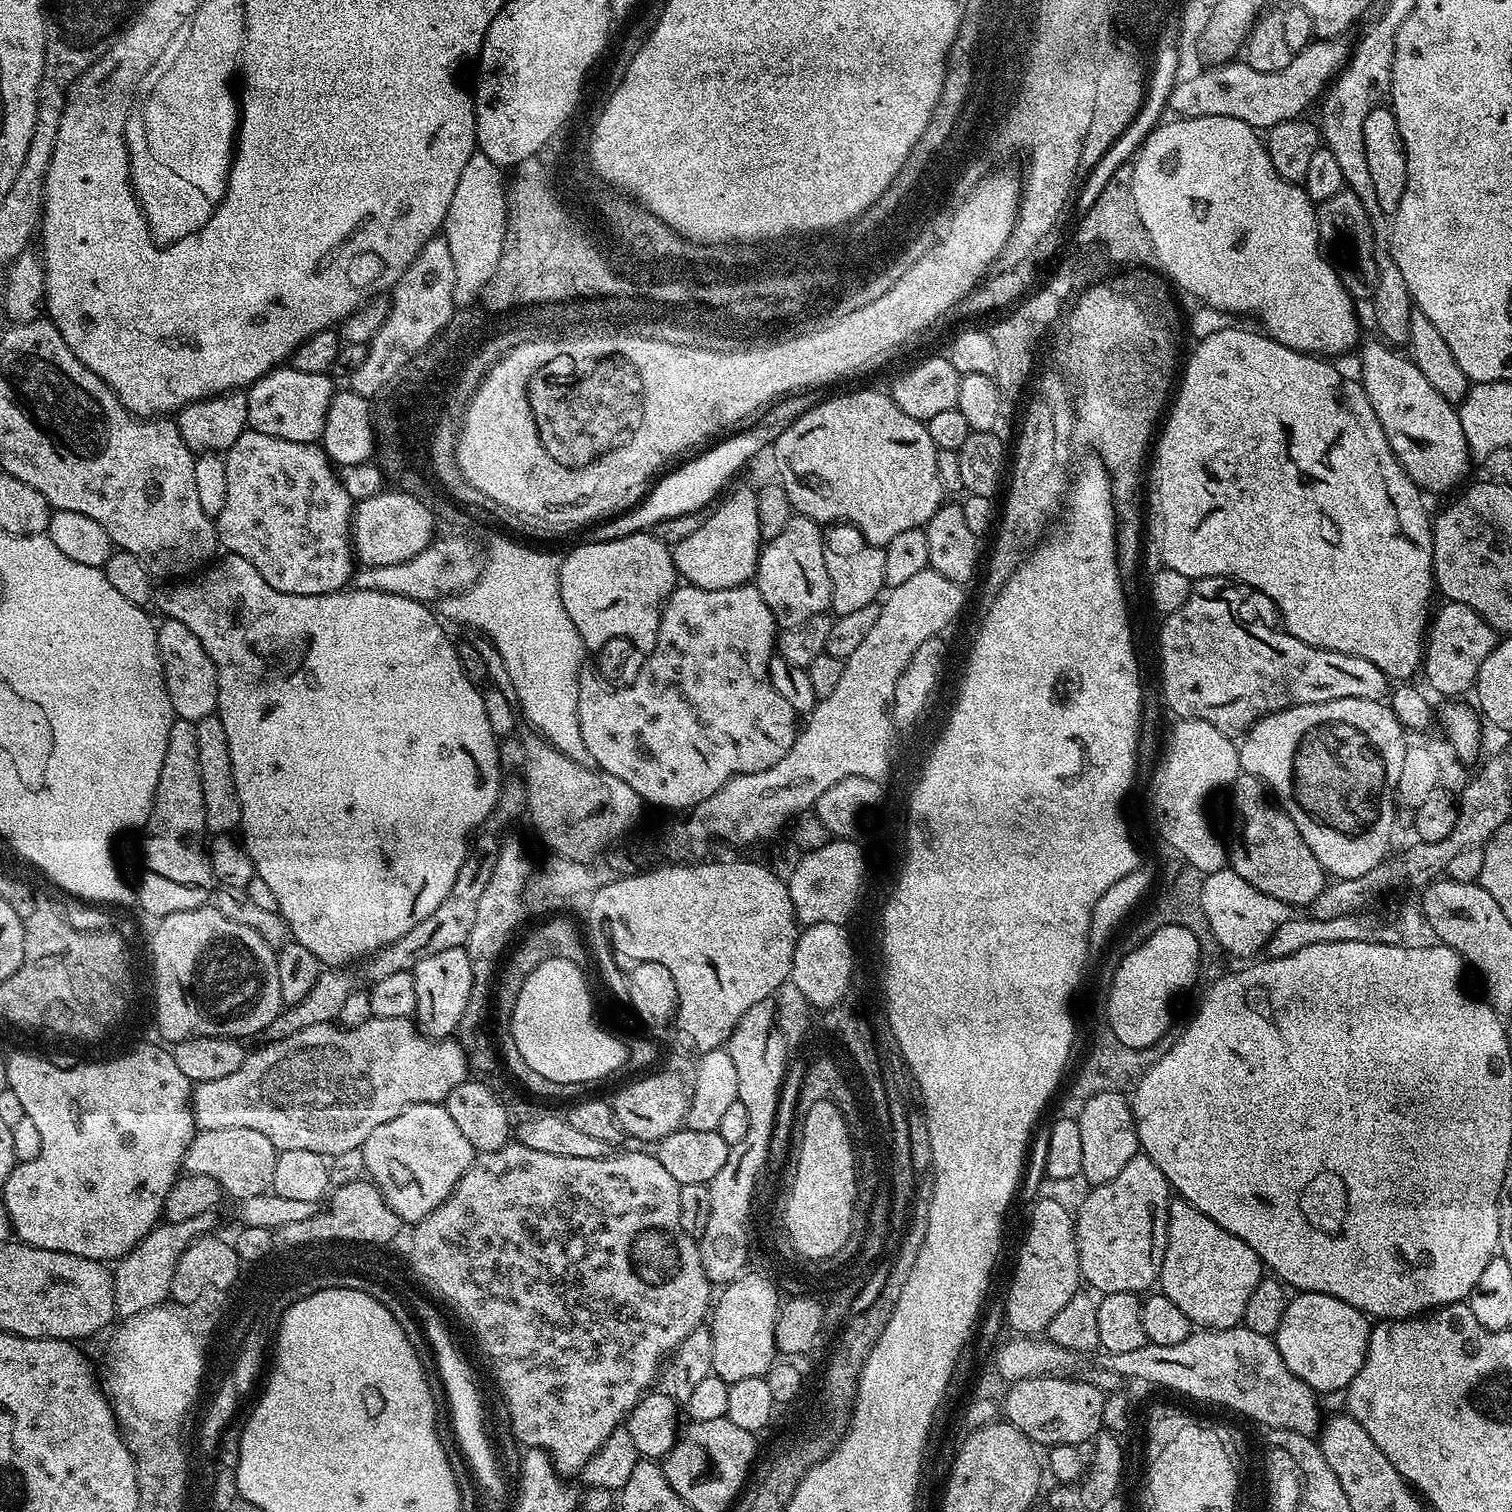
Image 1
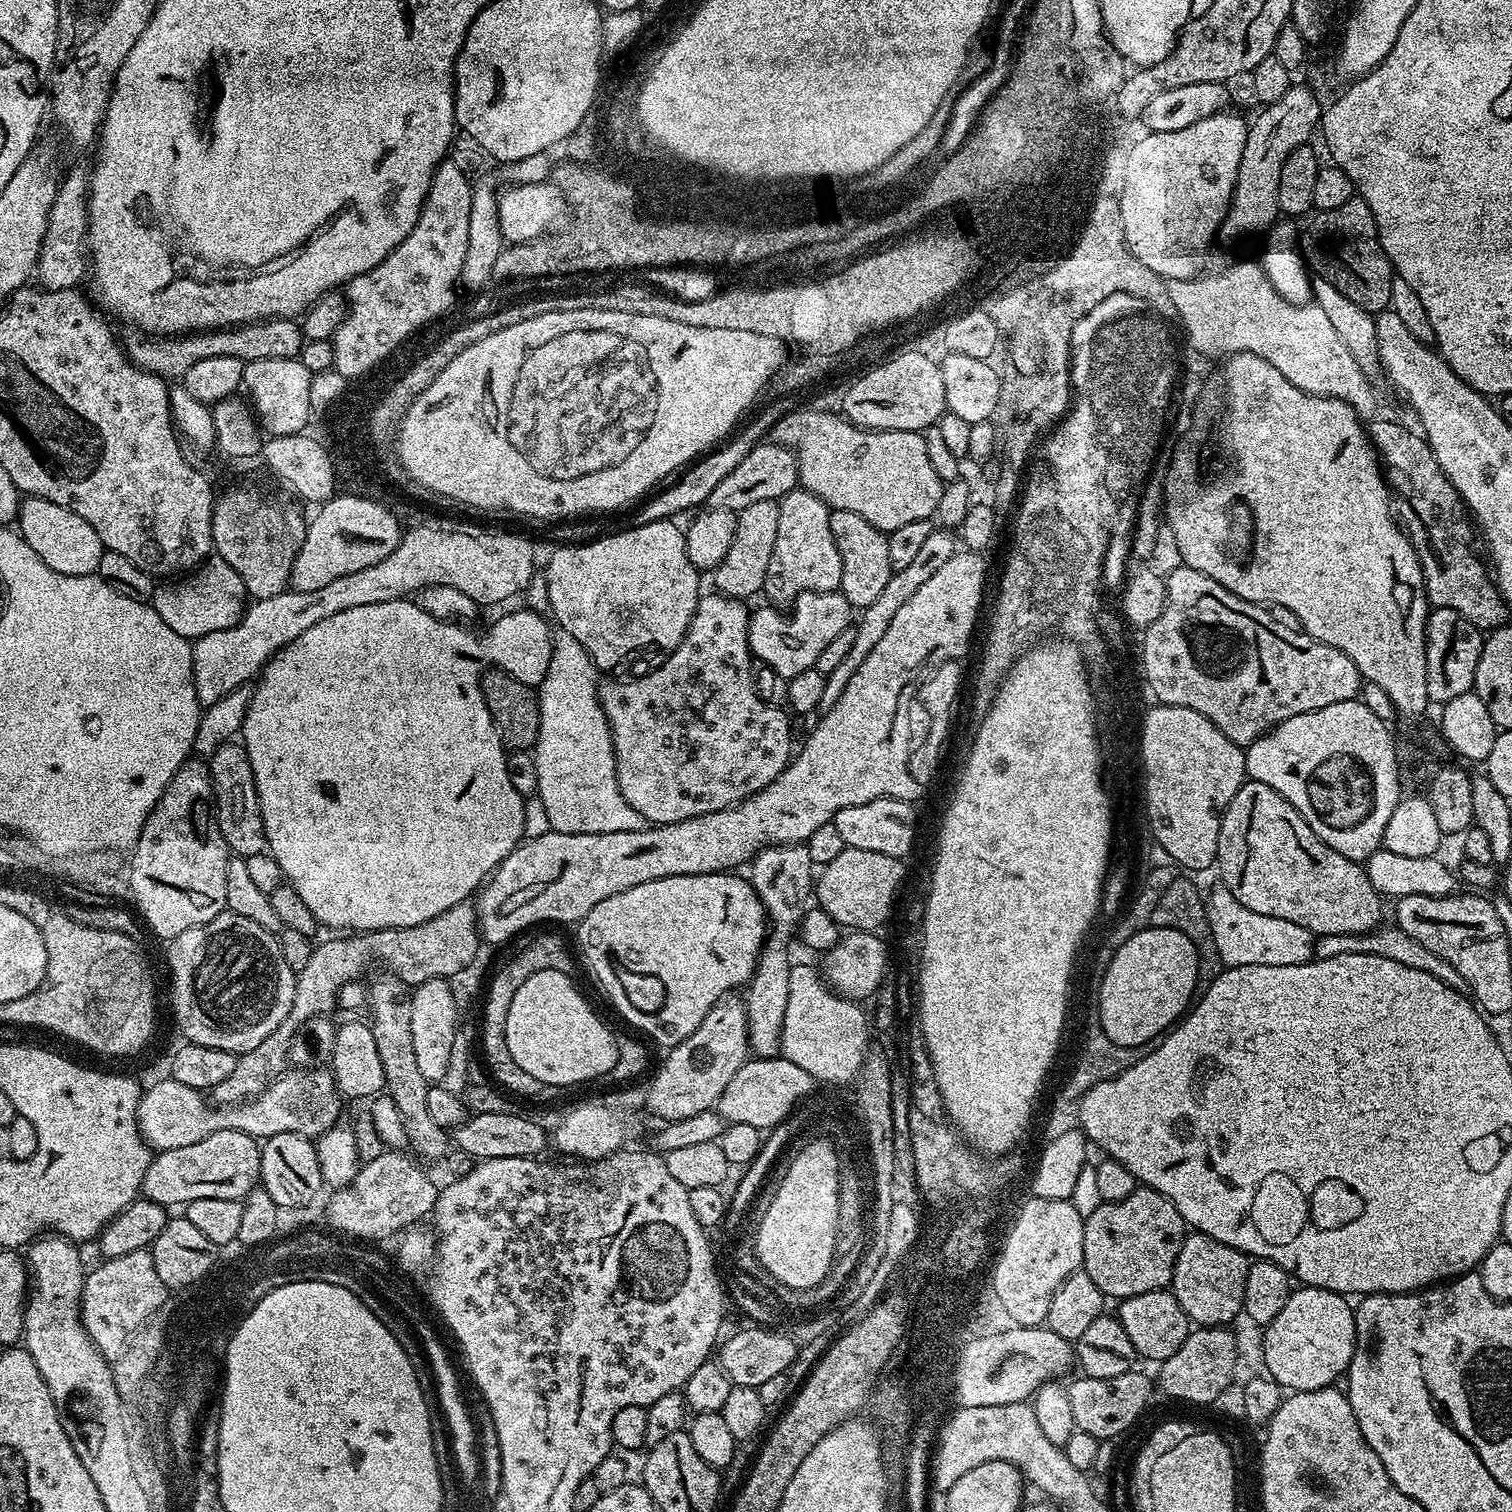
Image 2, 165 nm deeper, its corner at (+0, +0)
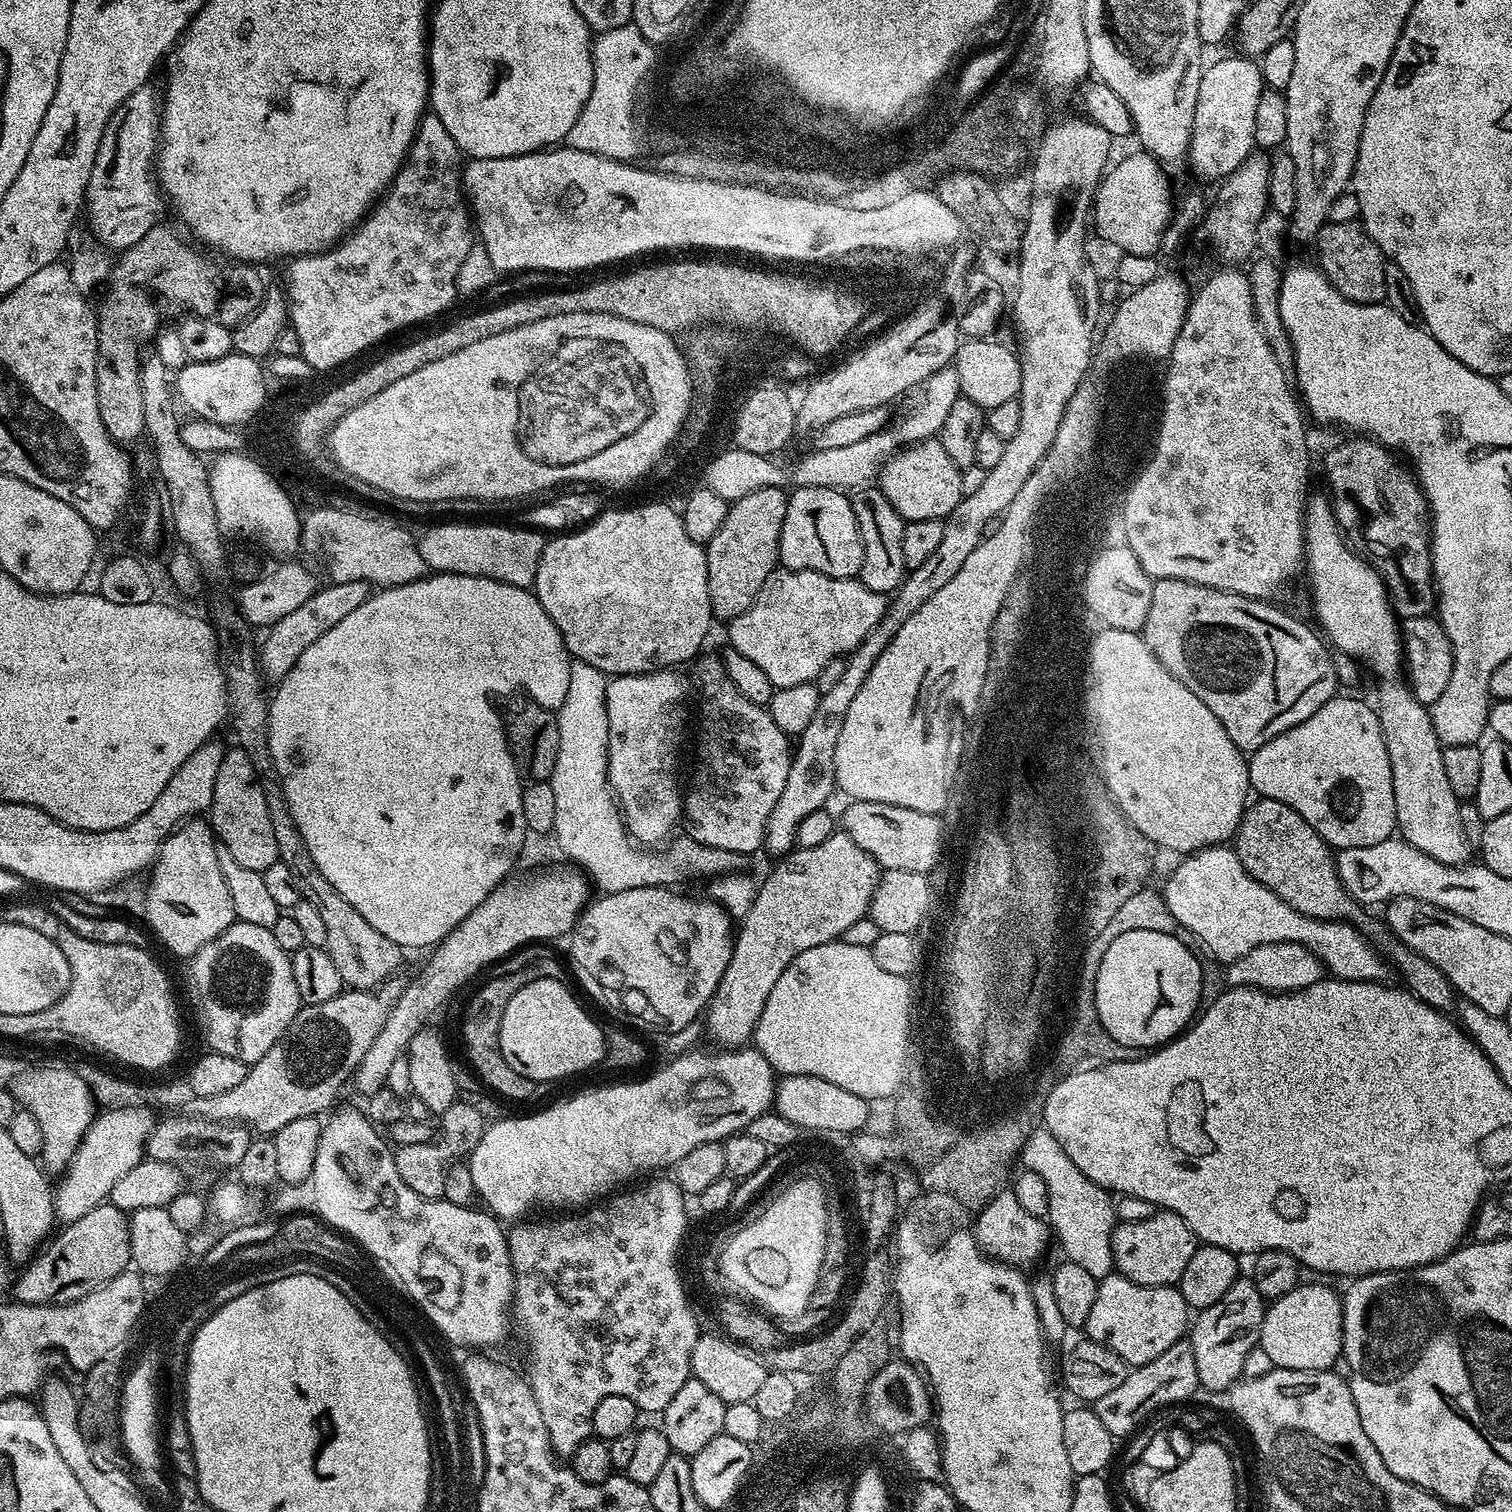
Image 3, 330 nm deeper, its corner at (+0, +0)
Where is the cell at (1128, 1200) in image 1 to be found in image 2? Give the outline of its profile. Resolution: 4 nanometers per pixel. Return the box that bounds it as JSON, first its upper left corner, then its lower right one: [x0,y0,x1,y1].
[1082,1186,1186,1302]

